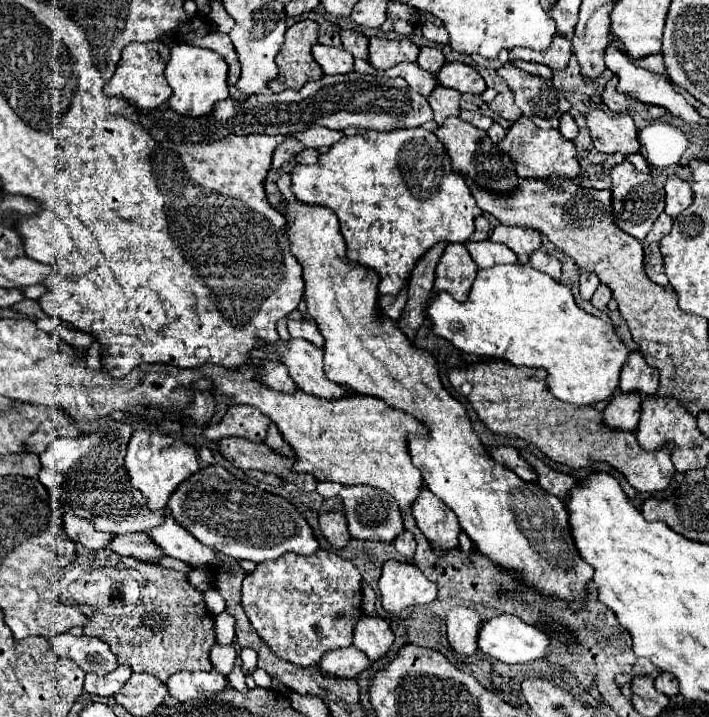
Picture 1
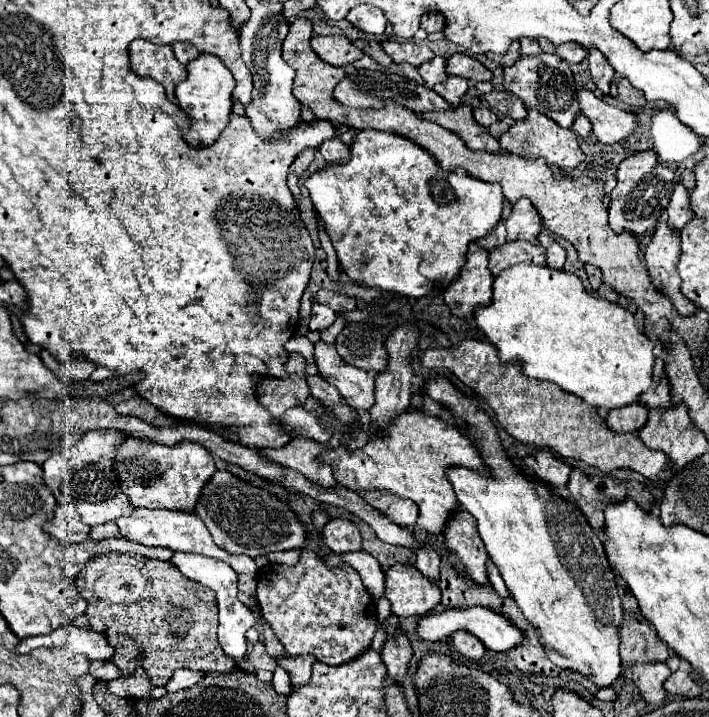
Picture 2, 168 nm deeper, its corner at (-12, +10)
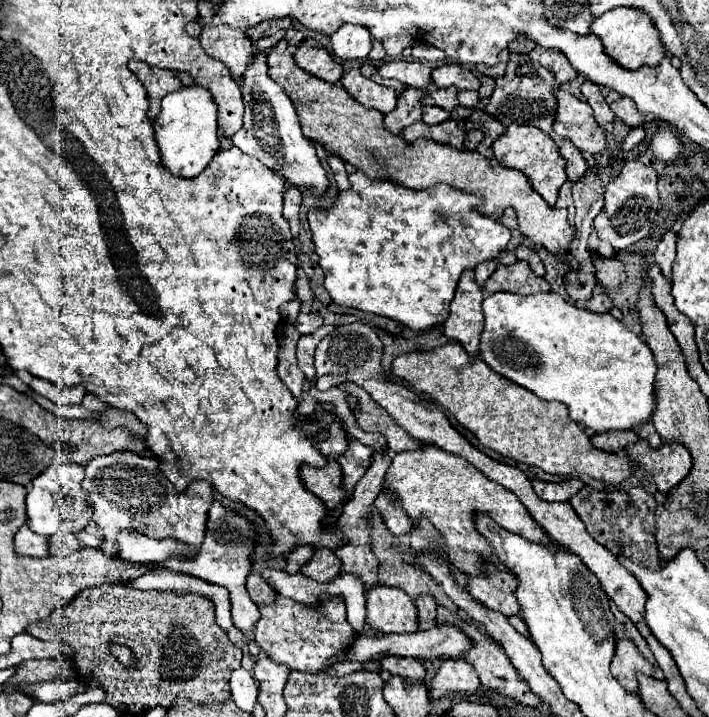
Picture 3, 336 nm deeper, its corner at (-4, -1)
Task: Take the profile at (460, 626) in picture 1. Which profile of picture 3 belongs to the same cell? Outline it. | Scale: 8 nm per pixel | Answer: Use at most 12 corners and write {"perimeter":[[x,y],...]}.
{"perimeter":[[444,661],[430,683],[432,699],[472,695],[480,681],[466,661]]}

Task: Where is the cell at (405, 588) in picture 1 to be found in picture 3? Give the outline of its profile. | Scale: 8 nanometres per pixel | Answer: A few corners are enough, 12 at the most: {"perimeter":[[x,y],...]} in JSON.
{"perimeter":[[372,587],[366,623],[390,635],[418,631],[416,605],[396,587]]}

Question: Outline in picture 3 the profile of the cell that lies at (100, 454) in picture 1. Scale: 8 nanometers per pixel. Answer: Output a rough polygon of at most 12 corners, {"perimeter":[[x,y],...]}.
{"perimeter":[[52,465],[32,481],[26,525],[38,535],[84,531],[92,517],[84,467]]}

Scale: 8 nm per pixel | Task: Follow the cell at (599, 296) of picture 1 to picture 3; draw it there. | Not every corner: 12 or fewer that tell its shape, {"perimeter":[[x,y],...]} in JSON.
{"perimeter":[[598,291],[586,301],[586,309],[594,313],[608,313],[612,301]]}

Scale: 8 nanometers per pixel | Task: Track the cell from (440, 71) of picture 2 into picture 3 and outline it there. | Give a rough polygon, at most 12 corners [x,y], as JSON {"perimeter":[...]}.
{"perimeter":[[412,87],[398,97],[384,127],[400,135],[422,119],[420,99],[426,91]]}

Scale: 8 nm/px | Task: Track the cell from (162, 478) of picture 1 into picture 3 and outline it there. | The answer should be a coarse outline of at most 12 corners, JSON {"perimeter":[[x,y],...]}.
{"perimeter":[[152,455],[86,465],[86,531],[118,557],[124,529],[198,553],[214,491],[184,493]]}

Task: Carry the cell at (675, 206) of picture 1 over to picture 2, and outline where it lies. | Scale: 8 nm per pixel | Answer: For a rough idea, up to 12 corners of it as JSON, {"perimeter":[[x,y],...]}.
{"perimeter":[[676,184],[666,208],[672,228],[682,228],[690,218],[690,190]]}

